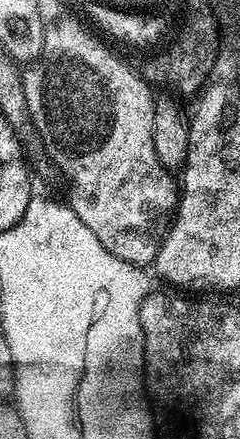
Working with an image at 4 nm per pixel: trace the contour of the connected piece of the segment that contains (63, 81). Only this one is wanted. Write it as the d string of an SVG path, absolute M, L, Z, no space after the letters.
M63 23L59 25L59 28L52 29L52 32L43 34L43 45L39 55L22 69L27 118L30 127L35 127L36 134L43 139L43 148L47 151L48 158L59 167L60 174L71 183L67 188L68 198L66 197L66 199L69 201L69 207L77 214L77 218L81 218L81 222L85 222L85 226L89 226L89 230L93 230L93 234L97 234L97 242L101 242L101 246L105 246L105 250L109 250L109 254L130 264L147 266L154 261L163 244L163 238L167 235L167 229L173 223L173 213L179 202L181 188L176 177L175 180L171 177L174 176L172 169L166 168L157 158L157 150L153 150L155 96L152 85L146 82L131 64L127 65L117 53L110 52L94 34L96 35L88 27L77 26L73 23Z

